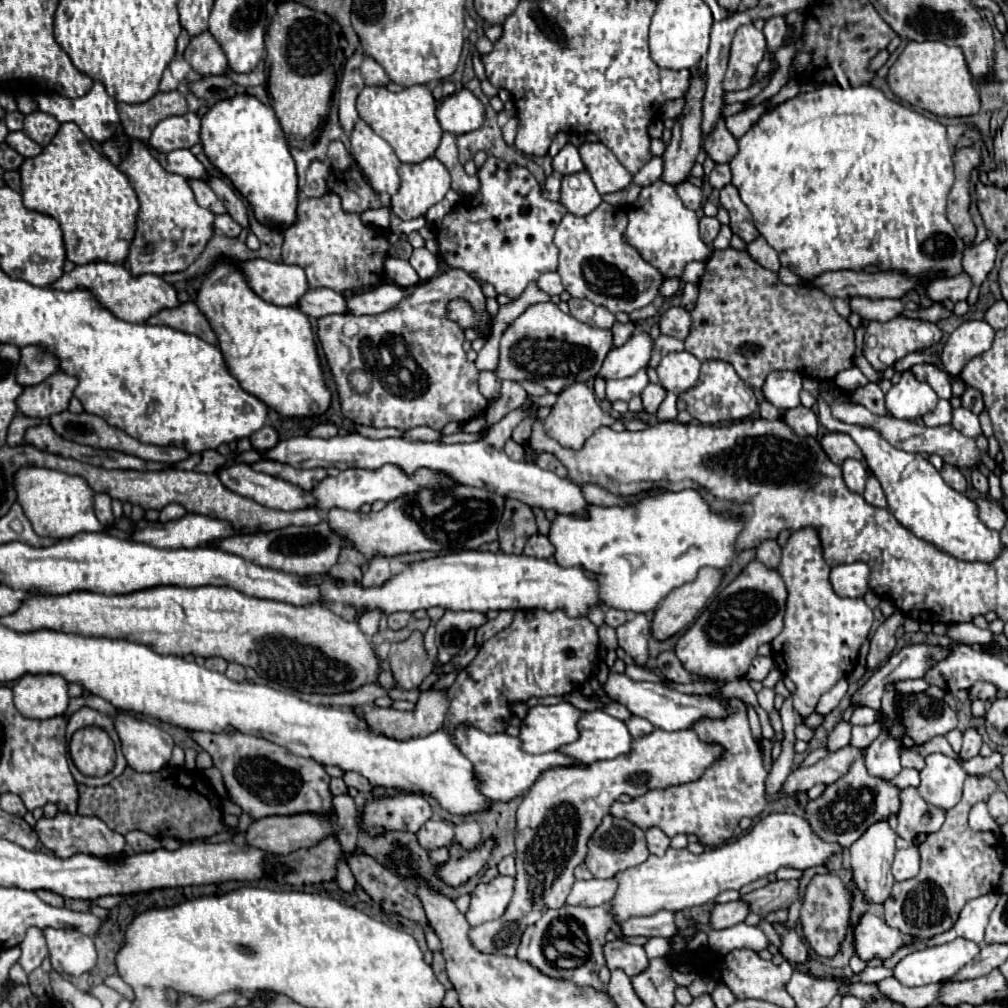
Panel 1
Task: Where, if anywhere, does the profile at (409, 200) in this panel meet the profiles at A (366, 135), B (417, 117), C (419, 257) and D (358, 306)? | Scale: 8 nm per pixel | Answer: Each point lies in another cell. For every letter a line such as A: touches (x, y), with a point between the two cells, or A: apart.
A: touches (399, 181)
B: touches (418, 161)
C: apart
D: apart

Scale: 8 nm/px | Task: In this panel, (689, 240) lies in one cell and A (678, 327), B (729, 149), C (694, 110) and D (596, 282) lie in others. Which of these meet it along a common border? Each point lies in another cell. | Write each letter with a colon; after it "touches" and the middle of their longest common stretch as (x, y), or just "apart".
A: apart
B: apart
C: touches (668, 183)
D: touches (638, 250)

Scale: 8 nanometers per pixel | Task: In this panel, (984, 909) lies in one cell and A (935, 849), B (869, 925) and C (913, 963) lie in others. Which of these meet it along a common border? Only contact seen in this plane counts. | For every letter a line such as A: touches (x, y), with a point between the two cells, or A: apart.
A: touches (958, 916)
B: touches (900, 947)
C: touches (938, 945)

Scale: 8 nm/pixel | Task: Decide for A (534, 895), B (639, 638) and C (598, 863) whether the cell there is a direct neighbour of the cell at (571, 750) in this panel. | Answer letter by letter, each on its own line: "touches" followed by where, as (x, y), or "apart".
A: touches (607, 759)
B: apart
C: apart

